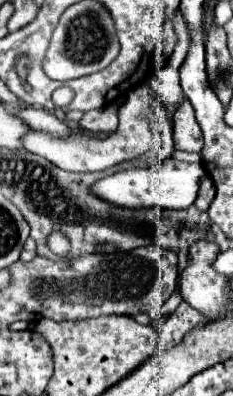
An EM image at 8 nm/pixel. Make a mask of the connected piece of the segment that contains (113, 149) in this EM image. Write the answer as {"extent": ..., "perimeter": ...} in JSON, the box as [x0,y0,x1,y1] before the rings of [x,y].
{"extent":[23,84,157,172],"perimeter":[[[141,84],[137,88],[133,88],[127,94],[125,104],[121,106],[121,124],[119,130],[115,134],[111,134],[105,140],[95,140],[95,138],[87,138],[87,136],[79,136],[73,134],[67,140],[57,140],[51,138],[49,134],[31,130],[27,136],[23,136],[23,146],[33,152],[39,154],[41,158],[47,158],[51,164],[69,170],[69,172],[101,172],[107,170],[115,164],[127,162],[127,160],[135,160],[141,154],[149,152],[151,148],[151,130],[149,130],[149,106],[153,102],[153,98],[157,96],[157,92],[149,86],[149,84]]]}

